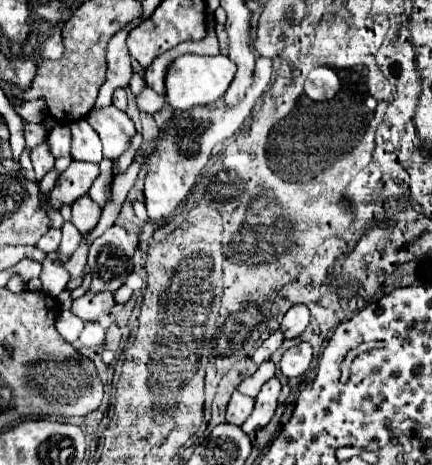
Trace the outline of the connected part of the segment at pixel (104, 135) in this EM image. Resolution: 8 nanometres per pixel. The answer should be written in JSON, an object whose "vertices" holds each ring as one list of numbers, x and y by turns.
{"vertices":[[112,104,106,108,92,110,86,116,86,122,98,132,104,146,104,158,110,160,124,154,124,150,130,146,130,138,136,132,134,122,128,118,128,114,120,112]]}

